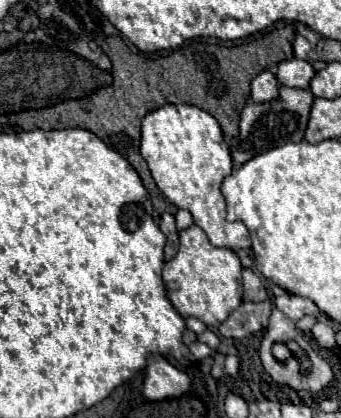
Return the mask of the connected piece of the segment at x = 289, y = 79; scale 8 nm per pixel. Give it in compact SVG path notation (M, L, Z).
M284 60L280 66L278 66L278 82L282 86L288 86L288 88L302 88L302 90L308 90L308 84L314 76L314 68L310 66L310 62L306 60Z

